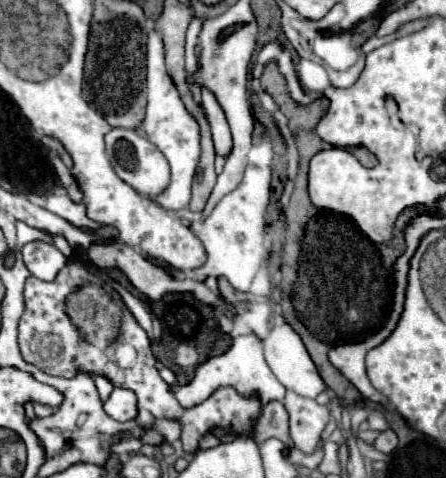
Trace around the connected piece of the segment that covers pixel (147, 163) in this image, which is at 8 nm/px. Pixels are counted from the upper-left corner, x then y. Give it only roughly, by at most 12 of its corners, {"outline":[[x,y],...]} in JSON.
{"outline":[[113,128],[107,156],[123,182],[155,198],[171,176],[143,134]]}

